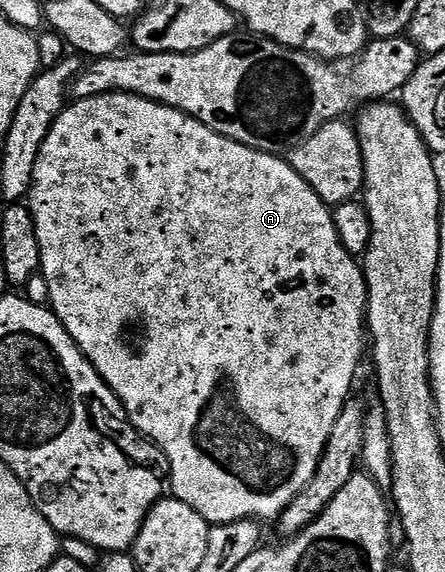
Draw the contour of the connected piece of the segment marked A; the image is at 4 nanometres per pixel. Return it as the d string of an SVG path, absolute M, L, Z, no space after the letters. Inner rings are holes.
M107 93L107 94L106 94L106 95L100 95L100 96L99 96L99 97L87 97L87 98L86 98L86 99L79 99L79 100L76 100L76 101L73 101L73 102L70 102L70 103L69 103L69 104L68 104L68 106L66 106L66 108L65 108L65 110L64 110L64 111L62 111L62 112L61 112L61 116L60 116L60 117L59 117L59 118L58 118L58 119L57 119L57 120L56 120L56 121L55 121L55 125L51 125L51 133L47 133L47 141L43 141L43 149L39 149L39 157L38 157L38 158L37 158L37 160L36 160L36 161L35 161L35 169L34 169L34 170L33 170L33 183L32 183L32 185L31 185L31 186L30 186L30 187L29 187L29 194L28 194L28 196L27 196L27 206L28 206L28 208L29 208L29 211L30 211L30 212L31 212L31 214L33 214L33 217L34 217L34 225L35 225L35 234L36 234L36 236L37 236L37 238L38 238L38 243L39 243L39 253L40 253L40 254L41 254L41 267L40 267L40 274L41 274L41 275L42 275L42 276L44 276L44 275L45 275L45 287L46 287L46 289L47 289L47 290L49 290L49 300L47 300L47 303L48 303L48 306L49 306L49 307L50 307L50 308L51 308L51 310L53 310L53 311L54 311L54 312L55 312L55 313L56 313L56 315L57 315L57 316L58 316L58 317L59 317L59 321L60 321L60 322L61 322L61 323L62 323L62 324L63 324L63 326L65 326L65 328L66 328L66 329L67 329L67 333L68 333L68 334L69 334L69 335L70 335L70 337L71 337L71 338L73 338L73 340L75 340L75 341L76 341L76 342L77 342L77 344L78 344L78 345L79 345L79 349L80 349L80 350L81 350L81 352L82 352L82 353L84 353L84 355L85 355L85 356L86 356L86 357L88 357L88 359L89 359L89 360L90 360L90 361L91 361L91 365L92 365L92 366L93 366L93 367L94 367L94 368L95 368L95 370L97 370L97 372L99 372L99 374L101 374L101 376L102 376L102 377L103 377L103 381L104 381L104 382L105 382L105 384L107 384L107 385L108 385L108 386L109 386L109 387L110 387L110 389L111 389L111 390L113 390L113 391L114 391L114 392L115 392L115 393L116 393L116 394L117 394L117 396L118 396L118 397L119 397L119 401L120 401L120 402L121 402L121 403L122 403L122 405L124 405L124 406L125 406L125 414L126 414L126 416L127 416L127 418L128 418L128 420L129 420L129 422L130 422L130 423L132 423L132 424L133 424L133 427L134 427L134 428L135 428L135 429L136 429L136 431L137 431L137 433L138 433L138 436L141 436L141 437L144 437L144 435L146 435L146 437L147 437L147 438L149 438L149 439L150 439L150 441L151 441L151 442L153 442L153 443L154 443L154 445L155 445L155 446L157 446L157 447L158 447L158 449L159 449L159 450L161 450L161 451L162 451L162 453L163 453L163 454L165 454L165 455L166 455L166 457L167 457L167 458L169 458L169 471L170 471L170 473L171 473L171 474L173 474L173 491L172 491L172 494L173 494L173 495L174 495L174 496L175 496L175 498L177 498L177 499L178 499L178 500L179 500L179 501L183 501L183 502L184 502L184 503L186 503L186 504L187 504L187 505L191 505L191 509L195 509L195 513L199 513L199 514L200 514L200 515L201 515L201 516L202 516L202 517L204 517L204 519L206 519L206 520L207 520L207 522L208 522L208 523L209 523L209 524L211 524L211 525L216 525L216 524L219 524L219 523L235 523L235 522L237 522L237 521L239 521L239 520L240 520L240 519L251 519L251 520L254 520L254 521L266 521L266 520L265 520L265 519L270 519L270 521L273 521L273 520L276 520L276 519L277 519L277 518L278 518L278 517L279 517L279 516L280 516L280 515L281 515L281 514L282 514L282 513L284 513L284 511L285 511L285 510L286 510L286 509L287 509L287 505L291 505L291 501L295 501L295 497L299 497L299 493L300 493L300 492L301 492L301 491L304 491L304 490L305 490L305 488L306 488L306 487L308 487L308 486L309 486L309 483L310 483L310 481L311 481L311 480L313 480L313 478L314 478L314 477L315 477L315 473L316 473L316 472L317 472L317 470L318 470L318 469L319 469L319 463L320 463L320 461L321 461L321 458L322 458L322 457L323 457L323 455L324 455L324 453L325 453L325 450L326 450L326 449L327 449L327 441L328 441L328 440L329 440L329 438L330 438L330 437L331 437L331 433L332 433L332 432L333 432L333 430L334 430L334 429L335 429L335 421L339 421L339 413L343 413L343 409L344 409L344 408L345 408L345 405L346 405L346 403L348 403L348 402L350 402L350 399L351 399L351 396L352 396L352 395L349 395L349 394L351 394L351 393L352 393L352 391L353 391L353 382L355 382L355 381L356 381L356 379L357 379L357 366L359 366L359 365L360 365L360 363L361 363L361 358L363 358L363 357L364 357L364 355L365 355L365 358L366 358L366 355L367 355L367 312L368 312L368 309L369 309L369 290L368 290L368 289L367 289L367 285L366 285L366 284L365 284L365 273L364 273L364 270L363 270L363 267L362 267L362 264L361 264L361 263L360 263L360 262L358 262L358 260L357 260L357 259L356 259L356 258L355 258L355 257L354 257L354 255L352 255L352 254L351 254L351 253L347 253L347 249L345 249L345 248L344 248L344 247L343 247L343 241L339 241L339 233L338 233L338 232L337 232L337 230L336 230L336 229L335 229L335 223L334 223L334 221L333 221L333 213L332 213L332 210L331 210L331 208L330 208L330 206L329 206L329 204L327 204L327 203L324 203L324 201L323 201L323 200L321 200L321 198L320 198L320 197L319 197L319 193L315 193L315 189L311 189L311 185L307 185L307 181L303 181L303 177L299 177L299 173L295 173L295 169L294 169L294 168L293 168L293 167L292 167L292 166L291 166L291 165L290 165L290 164L289 164L289 162L287 162L287 161L286 161L286 160L285 160L285 159L284 159L284 158L281 158L281 157L278 157L278 156L276 156L276 155L268 155L268 154L267 154L267 153L263 153L263 152L262 152L262 151L256 151L256 150L255 150L255 149L251 149L251 148L250 148L250 147L248 147L248 146L247 146L247 145L239 145L239 144L238 144L238 143L236 143L236 142L235 142L235 141L231 141L231 140L230 140L230 139L228 139L228 138L227 138L227 137L223 137L223 136L222 136L222 135L220 135L220 134L219 134L219 133L215 133L215 132L214 132L214 131L212 131L212 130L211 130L211 129L207 129L207 125L203 125L203 124L202 124L202 123L201 123L201 122L199 122L199 120L197 120L197 119L193 119L193 118L192 118L192 117L190 117L190 115L185 115L185 114L183 114L183 112L182 112L182 111L180 111L180 110L179 110L179 109L175 109L175 108L174 108L174 107L168 107L168 106L167 106L167 105L163 105L163 104L162 104L162 103L156 103L156 102L155 102L155 101L151 101L151 100L150 100L150 99L144 99L144 98L143 98L143 97L139 97L139 96L138 96L138 95L128 95L128 94L127 94L127 93Z

